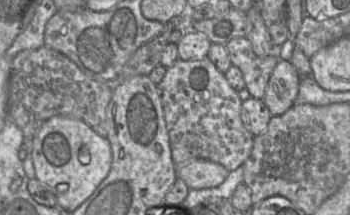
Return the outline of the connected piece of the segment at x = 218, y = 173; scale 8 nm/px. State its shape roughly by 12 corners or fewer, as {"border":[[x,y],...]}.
{"border":[[190,159],[176,166],[189,189],[217,187],[229,173],[221,164]]}

